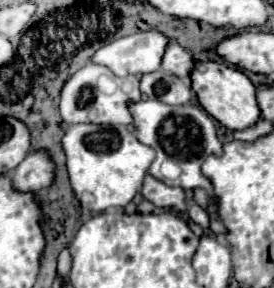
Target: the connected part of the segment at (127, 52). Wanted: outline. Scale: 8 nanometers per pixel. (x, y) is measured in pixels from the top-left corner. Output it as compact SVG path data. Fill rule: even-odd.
M157 30L139 32L99 48L91 56L91 62L107 66L115 76L155 72L161 66L161 58L167 44L169 38L165 38Z

